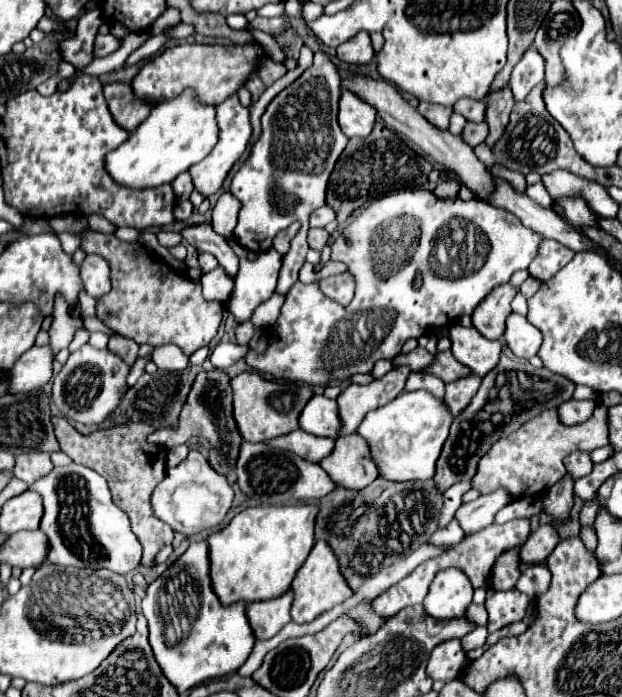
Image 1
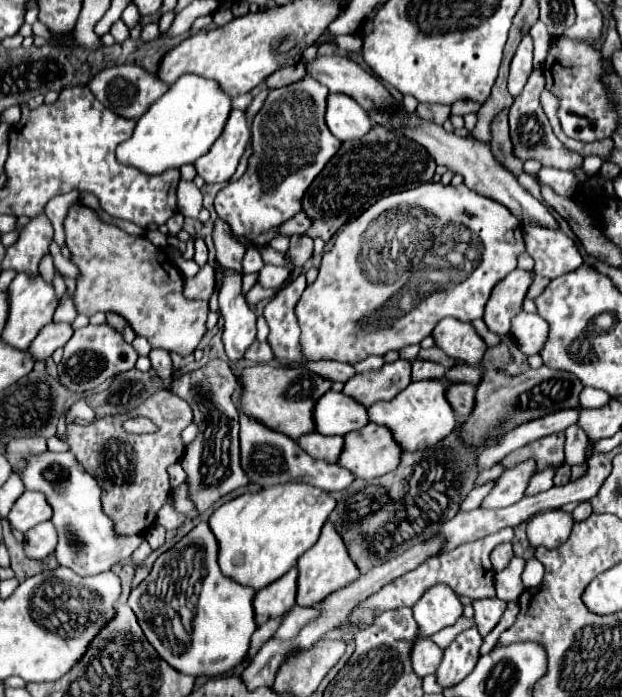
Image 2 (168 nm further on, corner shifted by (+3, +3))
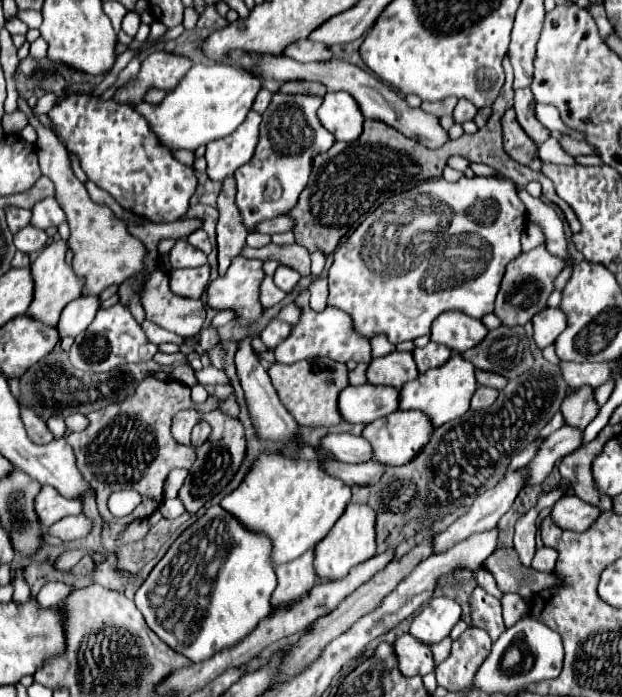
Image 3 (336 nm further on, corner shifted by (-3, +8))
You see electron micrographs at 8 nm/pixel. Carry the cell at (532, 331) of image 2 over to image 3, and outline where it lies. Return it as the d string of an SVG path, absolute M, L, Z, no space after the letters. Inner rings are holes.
M551 307L539 311L531 319L531 323L533 323L533 341L539 349L551 345L557 339L557 335L567 327L565 315L559 309L551 309Z

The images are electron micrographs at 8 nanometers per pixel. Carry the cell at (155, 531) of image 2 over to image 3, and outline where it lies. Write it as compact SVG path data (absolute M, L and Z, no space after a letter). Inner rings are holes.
M165 499L165 501L161 503L159 511L161 511L161 515L163 515L165 519L175 519L175 517L179 517L179 515L183 513L183 505L179 503L179 499Z

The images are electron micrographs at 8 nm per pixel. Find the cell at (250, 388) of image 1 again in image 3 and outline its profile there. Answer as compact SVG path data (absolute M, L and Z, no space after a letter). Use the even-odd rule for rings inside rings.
M327 359L299 361L293 365L273 363L269 367L267 375L271 377L271 383L273 383L281 403L299 421L299 425L303 425L303 427L333 427L343 421L337 411L337 397L339 397L341 389L349 385L347 367L343 363L327 361Z

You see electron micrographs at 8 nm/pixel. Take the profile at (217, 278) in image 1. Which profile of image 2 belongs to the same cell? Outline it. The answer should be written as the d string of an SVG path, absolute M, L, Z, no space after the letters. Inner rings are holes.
M207 264L195 276L183 280L183 294L189 300L209 300L215 288L215 272Z

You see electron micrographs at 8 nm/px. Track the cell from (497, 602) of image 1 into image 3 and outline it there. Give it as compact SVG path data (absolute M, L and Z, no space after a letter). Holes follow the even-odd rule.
M475 587L469 601L471 601L471 625L485 629L489 637L495 641L505 631L499 599L487 595L481 587Z

